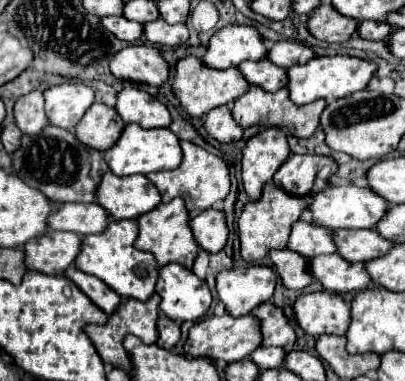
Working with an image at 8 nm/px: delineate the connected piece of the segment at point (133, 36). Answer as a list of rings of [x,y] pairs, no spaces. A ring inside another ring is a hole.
[[[106,16],[102,18],[102,24],[108,32],[112,32],[116,38],[124,42],[138,42],[142,38],[142,24],[126,20],[124,16]]]

